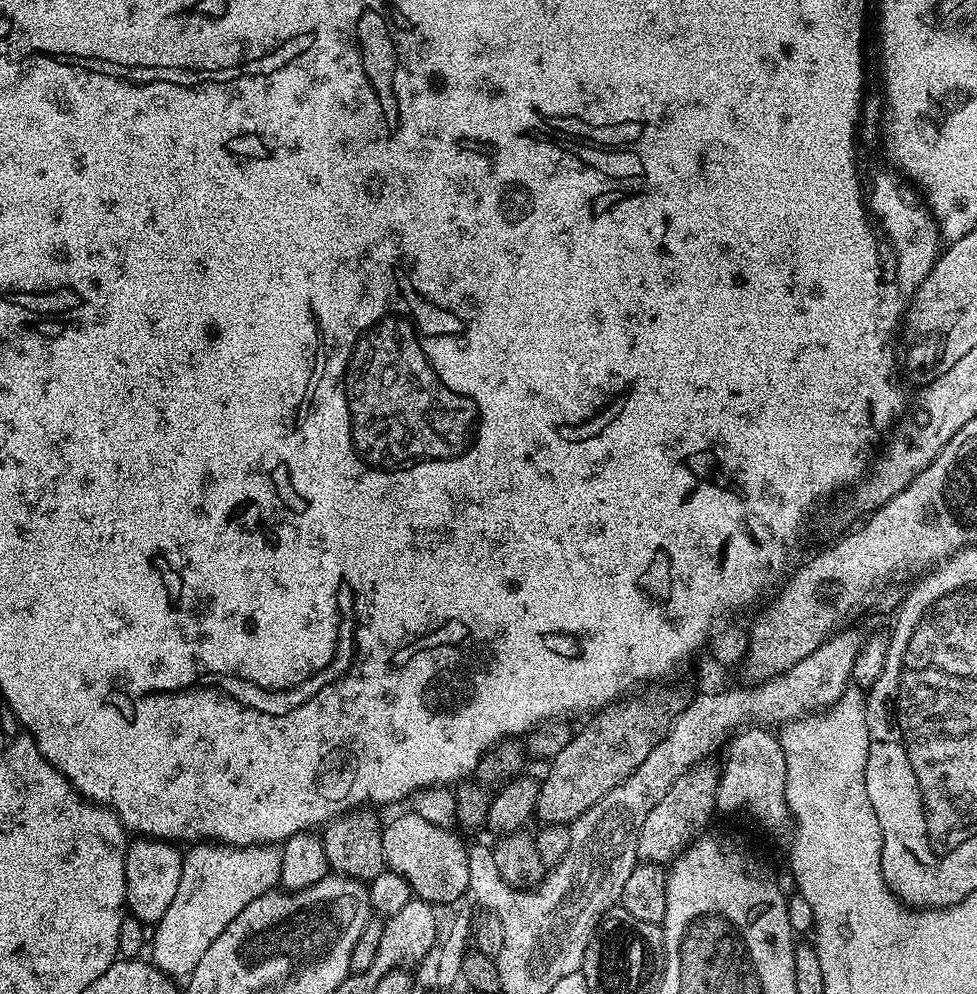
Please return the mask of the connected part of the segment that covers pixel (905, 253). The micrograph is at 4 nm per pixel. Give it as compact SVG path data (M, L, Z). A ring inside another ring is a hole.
M891 171L888 172L875 176L874 186L872 192L870 188L866 204L869 209L869 215L877 222L879 229L882 232L884 230L890 248L896 258L893 274L888 274L888 272L881 273L881 285L886 286L887 291L889 288L889 290L896 295L897 306L900 307L900 310L904 310L910 305L917 289L920 288L933 266L936 264L936 261L939 260L940 245L938 246L938 242L941 243L942 238L939 234L936 221L932 217L932 213L925 205L919 204L918 200L916 202L908 193L903 192L897 178L892 176L894 174Z

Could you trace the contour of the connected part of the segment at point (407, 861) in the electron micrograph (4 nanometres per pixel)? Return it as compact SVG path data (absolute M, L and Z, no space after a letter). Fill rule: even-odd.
M409 811L408 816L396 816L392 821L383 825L382 850L384 851L384 863L391 871L408 883L413 893L419 899L428 901L435 906L461 899L468 892L470 882L470 870L468 869L468 853L465 845L460 845L460 840L454 833L448 832L447 827L432 824L426 818L422 818L417 812Z

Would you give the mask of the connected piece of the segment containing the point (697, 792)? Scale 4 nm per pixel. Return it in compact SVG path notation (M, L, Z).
M701 762L683 772L671 784L665 797L650 810L648 820L642 822L642 830L638 834L638 857L641 861L661 866L671 865L693 839L707 829L704 827L717 809L716 792L719 784L719 775L707 764Z

